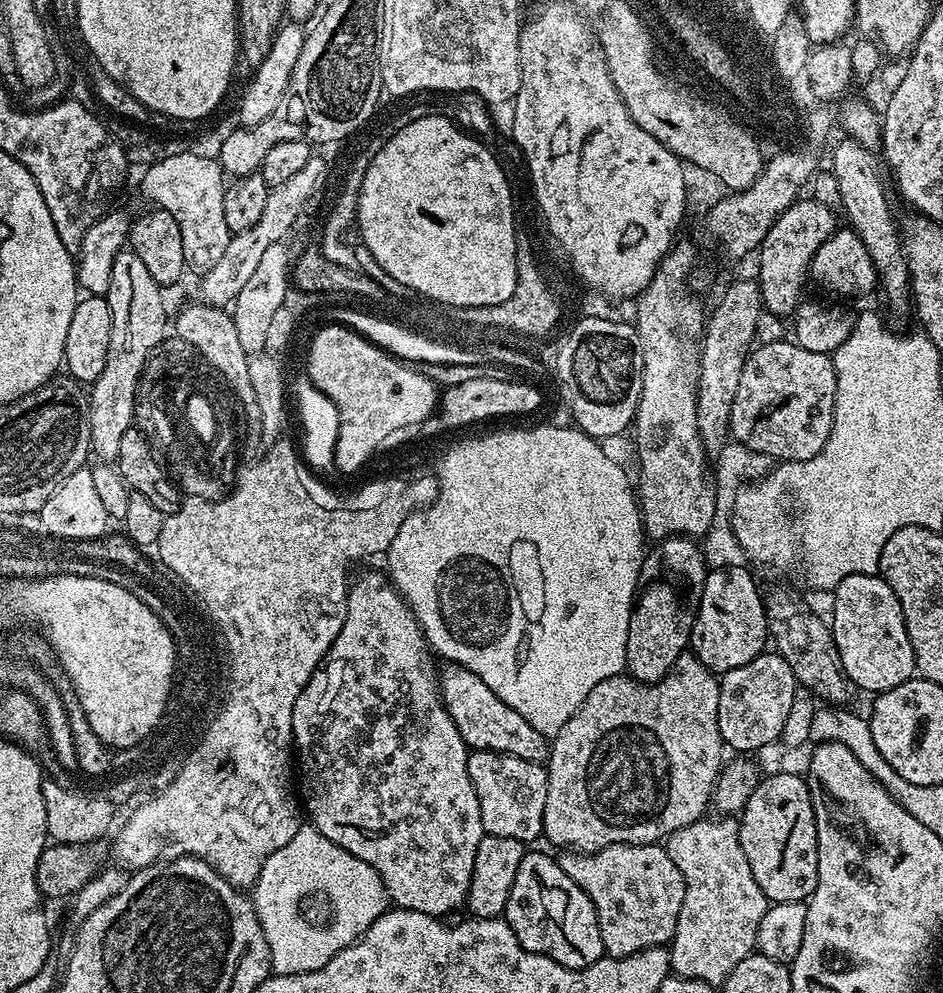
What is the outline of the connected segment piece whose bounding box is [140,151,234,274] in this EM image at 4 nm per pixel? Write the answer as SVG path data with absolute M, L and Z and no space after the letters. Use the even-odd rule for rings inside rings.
M192 151L151 163L143 169L144 181L140 188L156 208L164 208L178 222L184 243L184 263L197 274L209 272L226 254L234 233L226 226L224 217L224 190L226 176L219 159L199 157Z

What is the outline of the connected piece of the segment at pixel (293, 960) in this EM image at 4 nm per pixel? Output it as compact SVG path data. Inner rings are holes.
M302 826L282 850L274 850L262 866L254 889L256 913L262 926L262 934L268 940L272 959L272 972L277 976L313 972L334 954L360 939L368 927L386 911L388 893L384 891L384 880L362 858L354 858L342 846L330 842L317 828Z

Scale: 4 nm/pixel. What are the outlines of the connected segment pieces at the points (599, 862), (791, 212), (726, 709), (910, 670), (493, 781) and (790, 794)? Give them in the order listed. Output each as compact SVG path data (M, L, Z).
M611 844L597 852L564 850L558 859L562 870L590 898L598 918L598 930L602 934L602 946L609 957L638 954L647 948L667 945L678 926L678 914L682 910L682 898L686 886L682 870L674 866L667 847L654 844Z
M799 198L770 226L758 249L760 297L765 309L776 316L791 317L802 303L804 280L809 279L814 254L838 231L837 213L811 198Z
M765 650L756 656L746 666L738 666L734 670L723 673L719 677L720 693L718 694L718 730L722 734L725 745L729 749L737 748L737 753L752 754L767 744L777 743L783 734L783 726L790 714L791 702L797 687L794 670L775 651Z
M850 574L846 578L842 578L842 582L838 582L832 596L832 620L830 616L830 627L832 629L832 641L834 646L838 646L838 658L842 658L842 670L848 675L849 681L853 685L856 684L860 688L865 688L871 694L879 694L886 690L894 690L894 686L902 686L902 682L913 679L917 675L916 659L914 658L914 650L910 646L910 634L906 634L906 622L902 618L902 606L898 602L898 598L894 594L894 590L890 590L890 586L878 574L871 576L870 574Z
M505 752L468 753L468 773L478 794L478 810L482 810L482 826L489 836L509 836L515 840L540 840L544 830L548 770L543 763L514 758Z
M776 772L773 776L765 775L760 783L756 785L754 794L746 802L744 811L739 813L738 823L740 826L740 841L742 842L742 854L746 854L746 862L750 862L750 871L754 874L754 882L762 886L762 894L772 904L782 902L794 902L795 900L807 901L812 895L814 886L818 882L818 830L816 829L816 811L812 805L812 791L808 789L807 779L802 775L795 776L792 772Z

